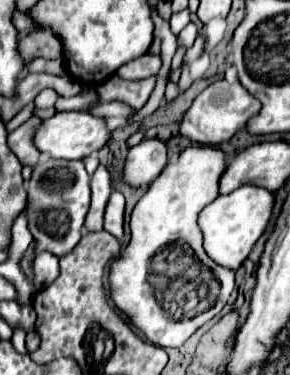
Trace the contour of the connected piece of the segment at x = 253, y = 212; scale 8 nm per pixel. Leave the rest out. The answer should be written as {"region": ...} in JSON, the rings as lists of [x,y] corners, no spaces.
{"region":[[[241,186],[227,196],[215,198],[199,214],[199,228],[203,234],[203,248],[207,256],[219,266],[237,270],[251,252],[253,244],[265,232],[267,224],[271,222],[271,214],[273,214],[273,194],[267,192],[265,188]]]}

